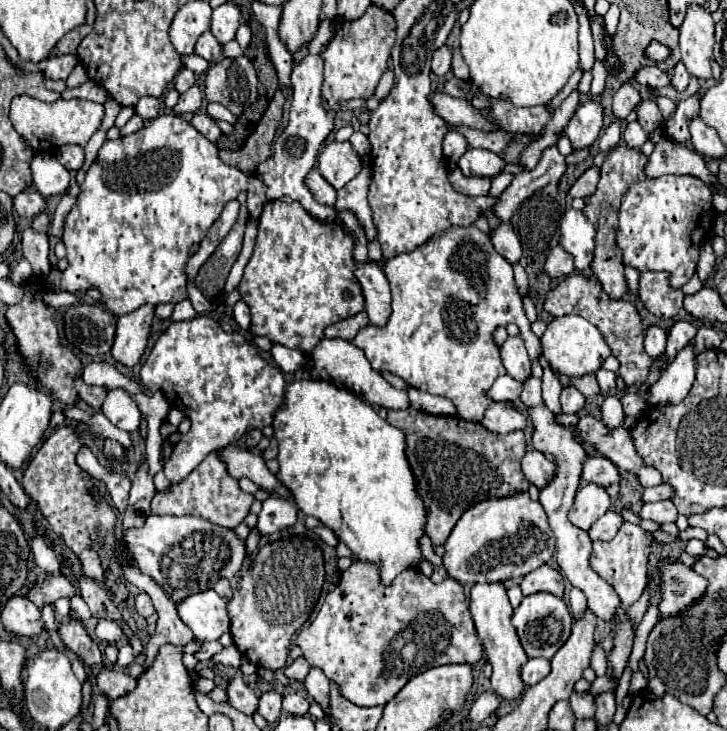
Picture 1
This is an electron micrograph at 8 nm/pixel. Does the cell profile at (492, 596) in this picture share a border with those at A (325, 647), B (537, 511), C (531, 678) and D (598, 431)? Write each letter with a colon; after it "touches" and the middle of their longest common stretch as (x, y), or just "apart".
A: touches (474, 624)
B: touches (488, 582)
C: touches (520, 675)
D: apart

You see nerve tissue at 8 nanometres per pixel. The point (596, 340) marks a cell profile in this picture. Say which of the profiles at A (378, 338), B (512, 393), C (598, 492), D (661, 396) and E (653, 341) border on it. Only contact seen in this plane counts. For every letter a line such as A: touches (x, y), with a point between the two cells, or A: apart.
A: touches (541, 345)
B: apart
C: apart
D: apart
E: apart

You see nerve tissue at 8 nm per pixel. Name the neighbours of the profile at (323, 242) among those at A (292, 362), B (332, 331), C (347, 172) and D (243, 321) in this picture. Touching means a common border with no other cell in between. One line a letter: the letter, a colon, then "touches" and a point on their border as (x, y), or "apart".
A: touches (291, 347)
B: touches (341, 319)
C: apart
D: touches (249, 313)

